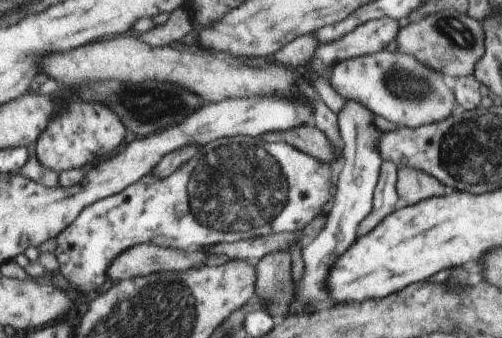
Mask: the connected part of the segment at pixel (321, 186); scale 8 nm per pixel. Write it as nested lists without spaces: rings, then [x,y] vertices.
[[[249,136],[221,138],[200,146],[193,160],[180,165],[165,179],[157,179],[151,172],[142,180],[128,185],[121,193],[88,205],[70,228],[56,237],[54,254],[60,266],[58,273],[77,289],[76,293],[85,302],[92,291],[107,281],[110,265],[126,249],[151,244],[192,251],[220,243],[305,232],[320,213],[328,211],[335,186],[336,179],[332,177],[330,164],[320,162],[286,143],[268,143]]]

